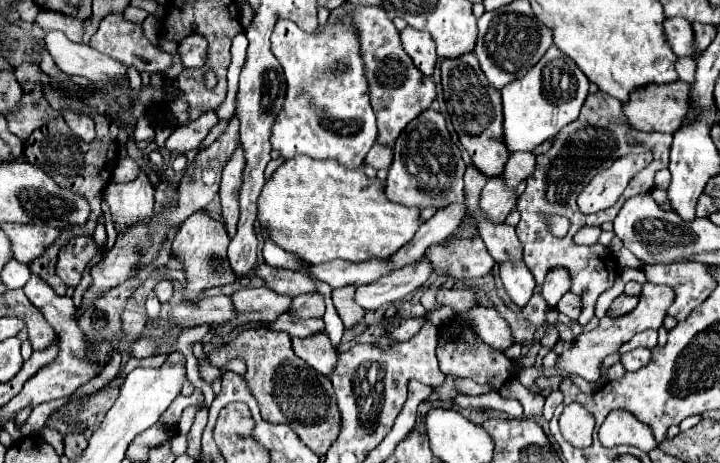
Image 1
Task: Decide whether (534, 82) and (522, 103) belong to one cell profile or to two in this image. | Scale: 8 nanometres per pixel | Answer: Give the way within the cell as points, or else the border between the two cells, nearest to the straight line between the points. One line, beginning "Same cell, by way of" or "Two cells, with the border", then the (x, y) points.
Same cell, by way of (531, 93)

